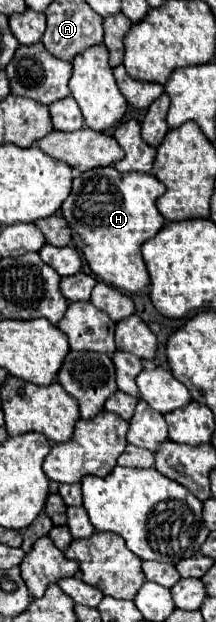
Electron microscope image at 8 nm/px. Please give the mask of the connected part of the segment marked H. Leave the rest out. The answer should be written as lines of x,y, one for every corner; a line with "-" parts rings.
113,166
83,172
73,180
73,190
69,198
63,202
61,212
73,230
73,242
77,244
77,250
81,250
81,254
85,256
93,274
99,280
115,286
117,290
127,290
131,294
141,292
149,286
149,272
145,270
141,246
145,240
153,238
165,224
165,218
157,210
157,198
161,194
165,194
165,184
161,184
155,176
137,172
121,174

